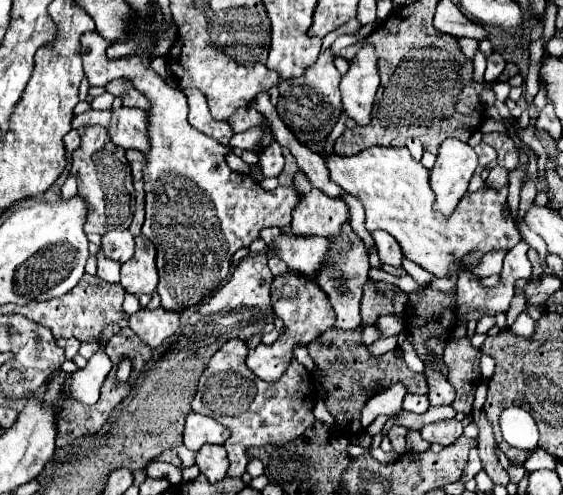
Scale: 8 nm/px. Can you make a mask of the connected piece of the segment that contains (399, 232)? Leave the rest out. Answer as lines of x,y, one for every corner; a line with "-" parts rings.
369,147
365,151
359,151
357,155
351,157
343,157
337,153
325,155
321,151
321,157
329,169
329,179
335,181
339,187
343,187
349,195
355,195
363,207
365,207
365,229
367,231
375,231
375,229
383,229
387,233
391,233
407,259
415,261
417,265
421,265
423,269
427,269
429,273
437,275
437,277
445,277
453,271
453,267
457,265
457,261
463,261
465,267
463,269
471,269
471,265
479,263
481,255
489,253
491,249
513,249
519,241
521,235
513,225
511,215
505,217
503,215
503,205
507,203
507,189
495,191
495,189
479,189
475,193
467,193
455,213
451,217
443,217
433,205
435,205
435,195
429,187
427,175
429,171
411,157
407,147

